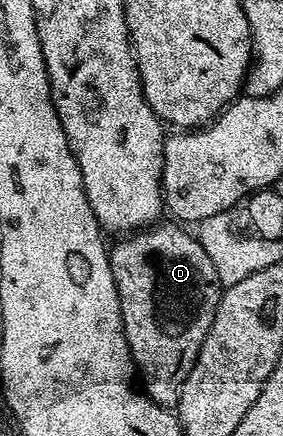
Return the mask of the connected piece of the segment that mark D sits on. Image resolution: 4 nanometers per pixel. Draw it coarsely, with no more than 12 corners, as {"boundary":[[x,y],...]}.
{"boundary":[[191,231],[108,261],[143,391],[172,408],[222,285]]}

